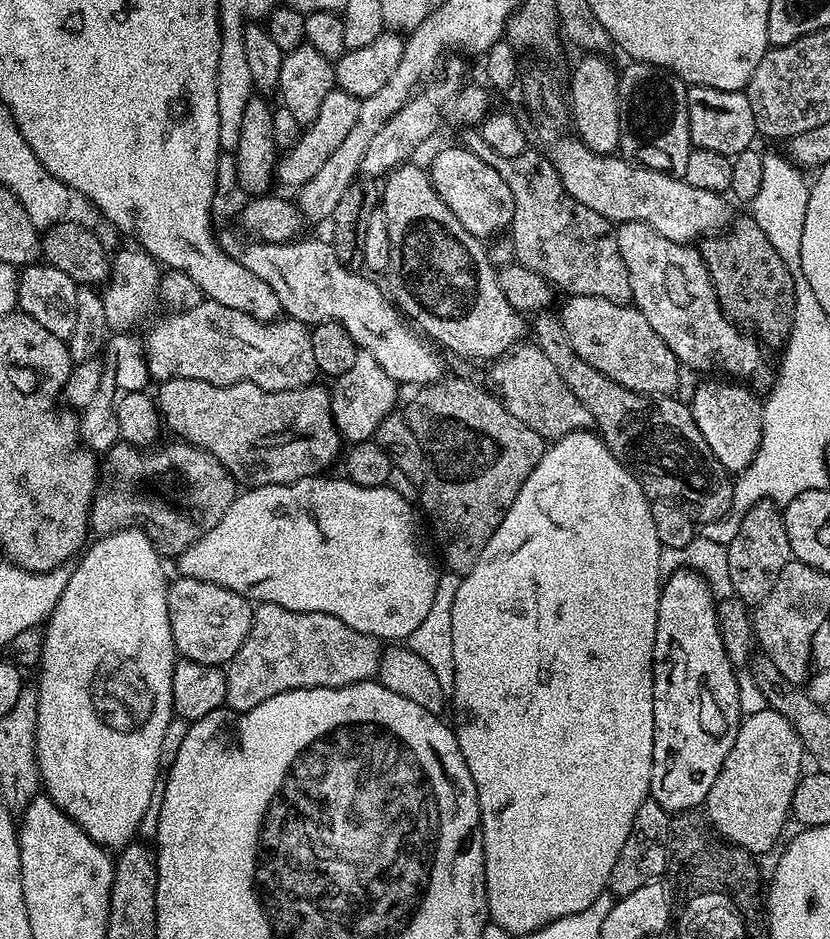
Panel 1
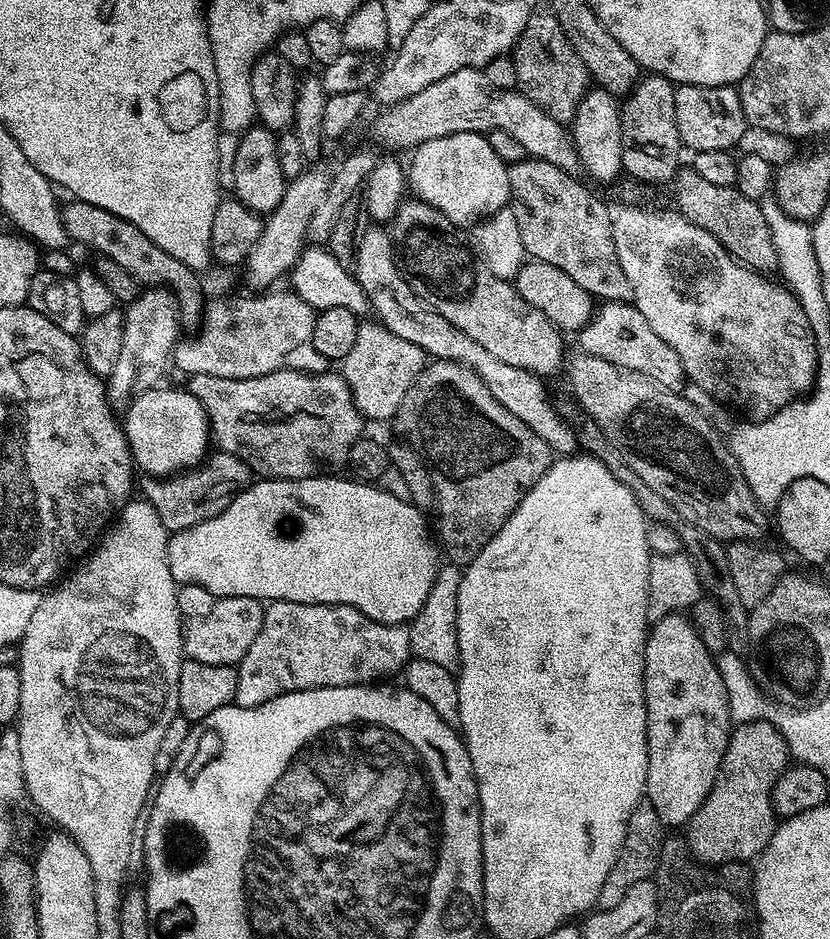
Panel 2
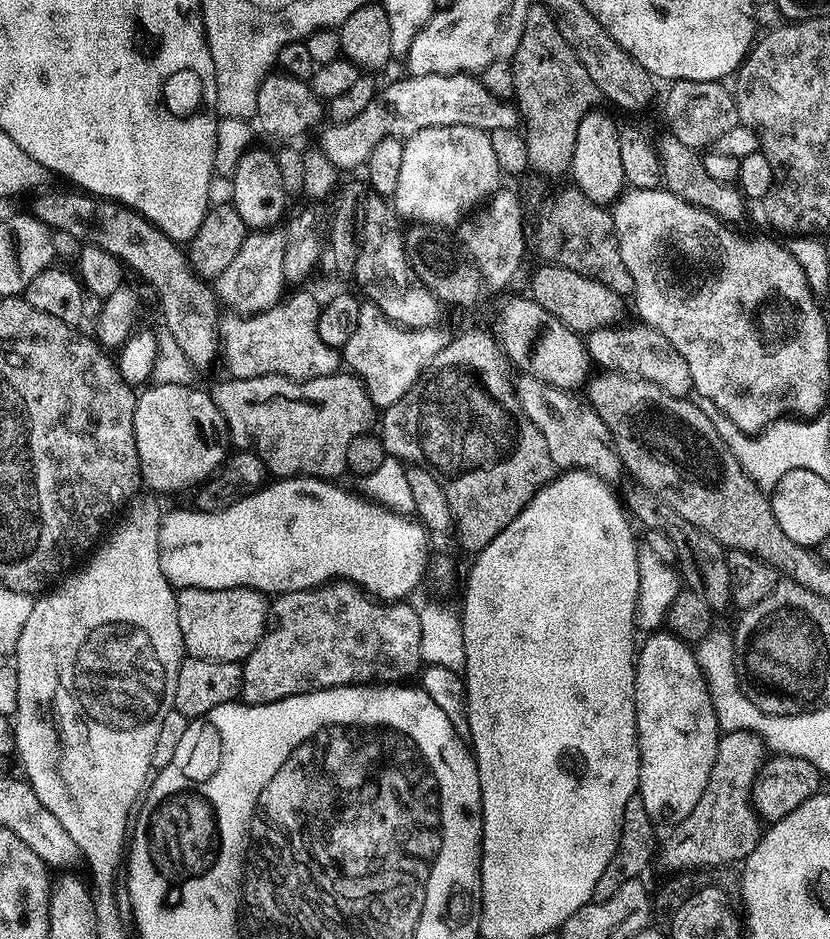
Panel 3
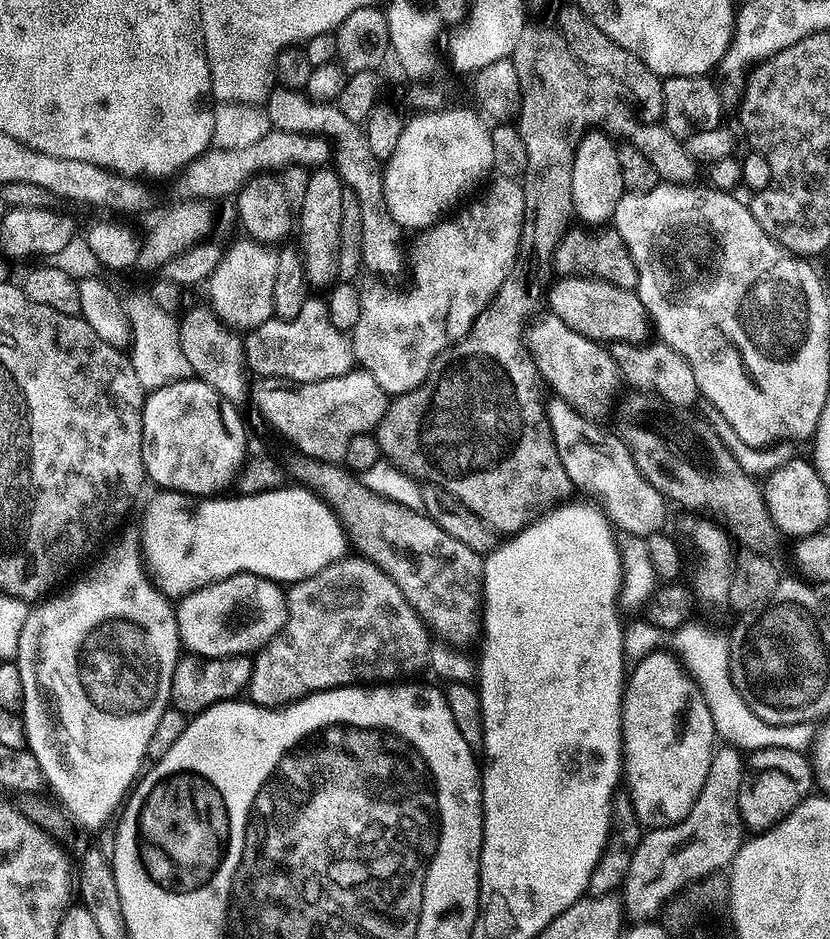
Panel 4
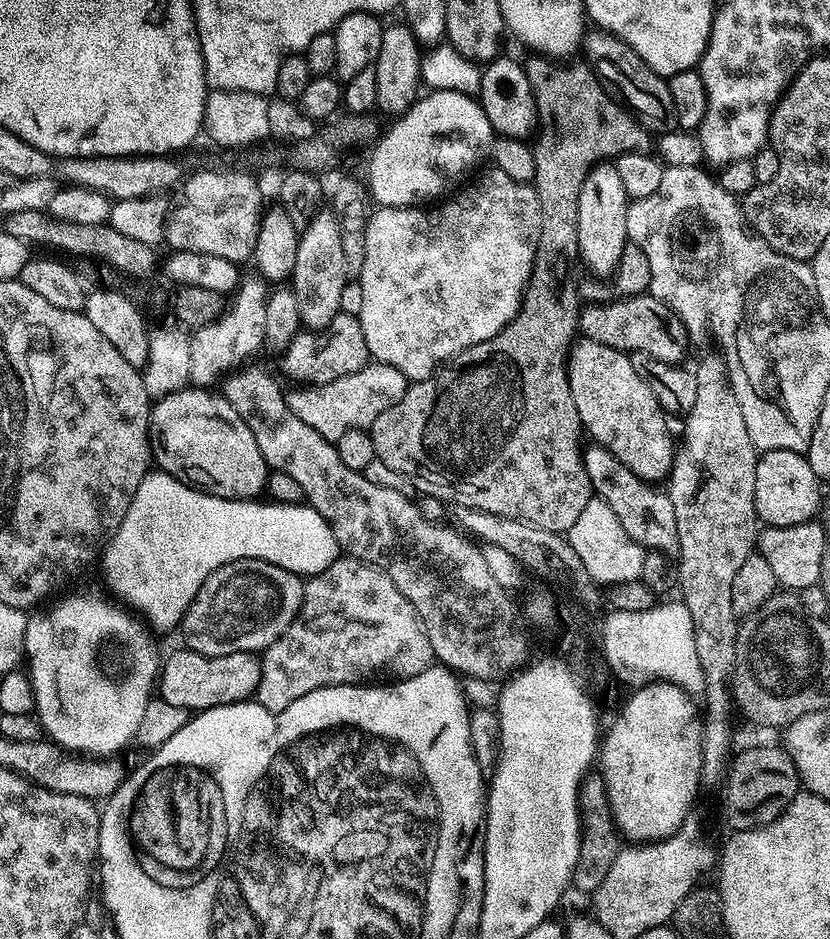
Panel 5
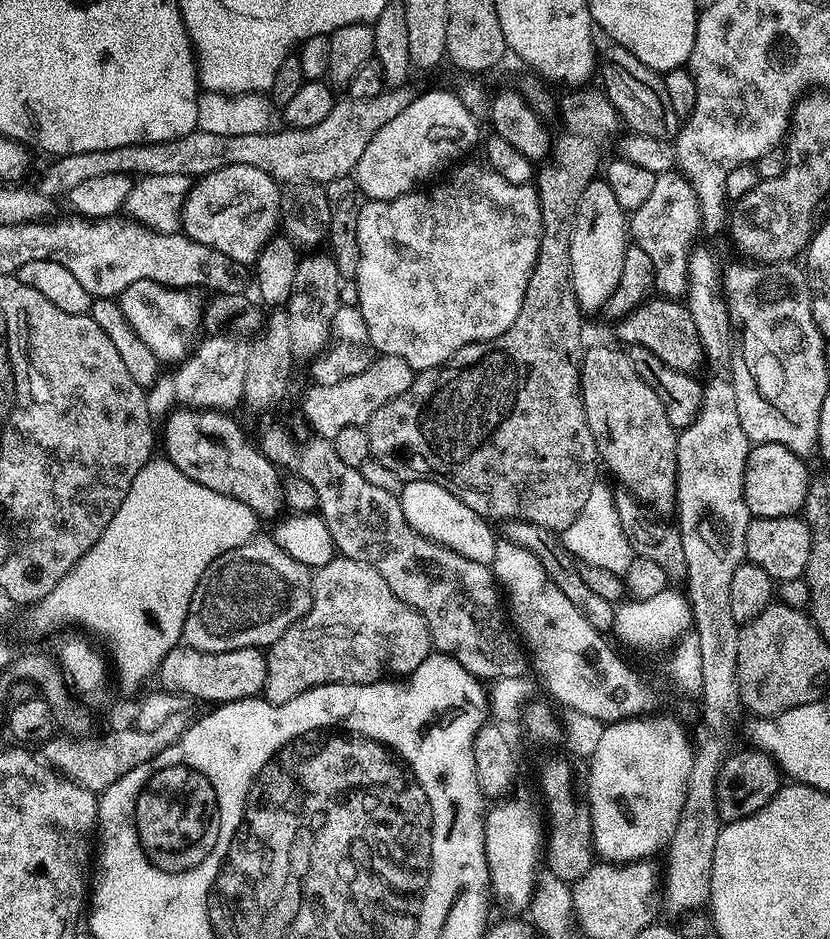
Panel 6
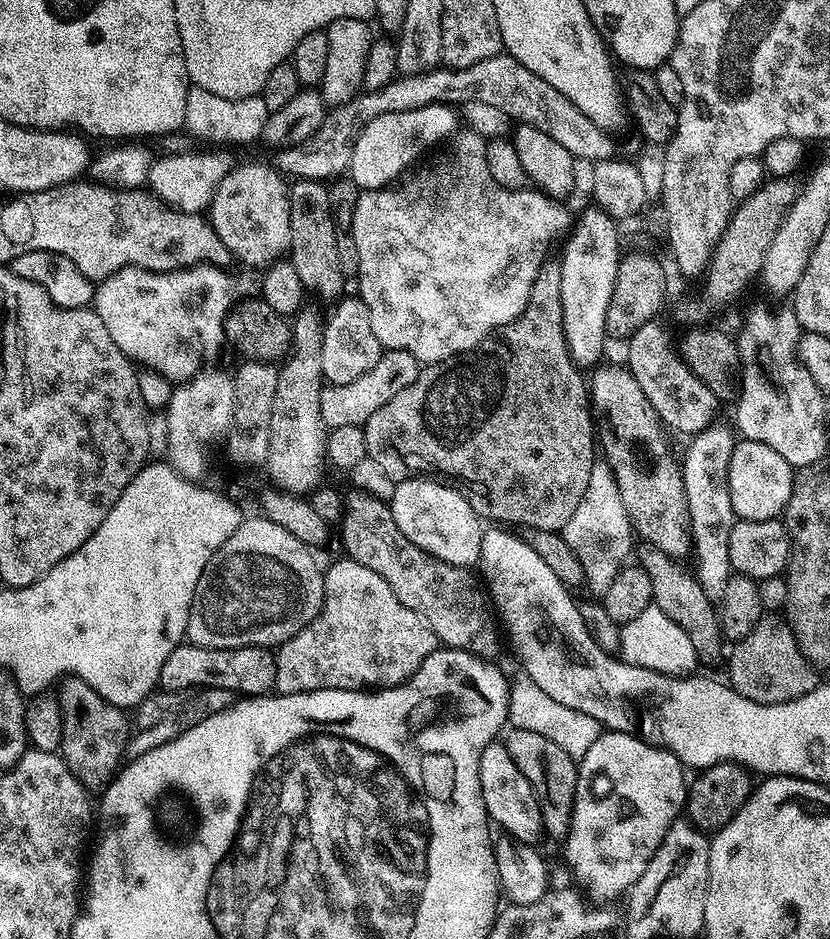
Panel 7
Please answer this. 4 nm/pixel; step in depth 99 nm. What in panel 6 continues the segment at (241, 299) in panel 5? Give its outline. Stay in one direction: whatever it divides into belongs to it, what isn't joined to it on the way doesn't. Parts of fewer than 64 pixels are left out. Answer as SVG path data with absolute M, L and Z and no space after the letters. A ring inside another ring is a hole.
M212 334L209 340L201 339L194 351L174 372L176 403L197 410L232 410L244 398L246 362L249 345L232 334Z

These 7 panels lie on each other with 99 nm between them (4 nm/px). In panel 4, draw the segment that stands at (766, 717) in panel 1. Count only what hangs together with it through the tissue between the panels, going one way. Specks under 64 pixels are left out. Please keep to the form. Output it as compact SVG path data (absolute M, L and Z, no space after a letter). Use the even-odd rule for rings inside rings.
M727 746L717 747L712 754L706 786L702 786L702 794L698 794L690 814L686 814L682 822L671 824L668 828L653 828L645 831L640 845L637 843L633 847L632 861L622 885L624 910L633 921L651 921L655 917L652 915L658 910L660 912L685 885L695 884L697 880L703 880L705 876L719 873L731 865L736 851L739 850L746 836L746 829L744 823L740 821L738 810L738 790L744 777L744 762L745 757L737 749Z

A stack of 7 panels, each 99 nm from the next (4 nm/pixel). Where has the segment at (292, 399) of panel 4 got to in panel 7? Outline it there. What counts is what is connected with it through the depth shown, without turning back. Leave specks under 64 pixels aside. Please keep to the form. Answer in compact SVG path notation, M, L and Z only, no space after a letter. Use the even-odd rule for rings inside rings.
M389 348L381 351L378 362L362 378L354 378L354 382L345 384L328 384L320 390L320 414L325 429L331 430L338 426L363 426L374 410L382 410L390 398L396 397L401 390L406 390L414 378L418 378L421 370L420 361L406 350Z

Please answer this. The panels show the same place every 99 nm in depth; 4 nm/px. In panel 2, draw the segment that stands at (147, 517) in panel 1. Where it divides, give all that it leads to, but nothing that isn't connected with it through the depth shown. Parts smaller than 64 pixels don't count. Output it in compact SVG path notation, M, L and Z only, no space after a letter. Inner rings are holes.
M213 451L203 462L189 468L183 474L163 478L145 479L143 499L149 500L162 518L162 526L169 533L180 532L198 522L214 518L217 512L236 495L244 491L253 479L254 473L245 461L229 452Z

